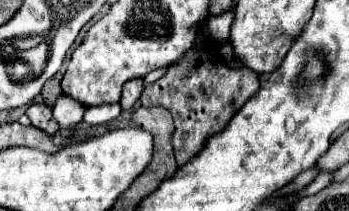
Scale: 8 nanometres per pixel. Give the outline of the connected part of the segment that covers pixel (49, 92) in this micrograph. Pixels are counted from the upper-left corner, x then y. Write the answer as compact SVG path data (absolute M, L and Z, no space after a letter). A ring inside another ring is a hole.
M84 27L81 30L77 40L75 41L75 43L73 43L69 51L67 52L67 55L65 56L61 70L56 73L53 79L47 81L47 83L45 83L45 87L43 87L43 93L41 93L41 97L43 97L43 101L45 101L45 103L47 103L49 107L53 107L53 105L55 105L55 99L57 99L57 97L59 97L59 95L63 93L63 89L61 89L61 80L67 70L69 60L73 51L82 42L87 29L87 27Z

